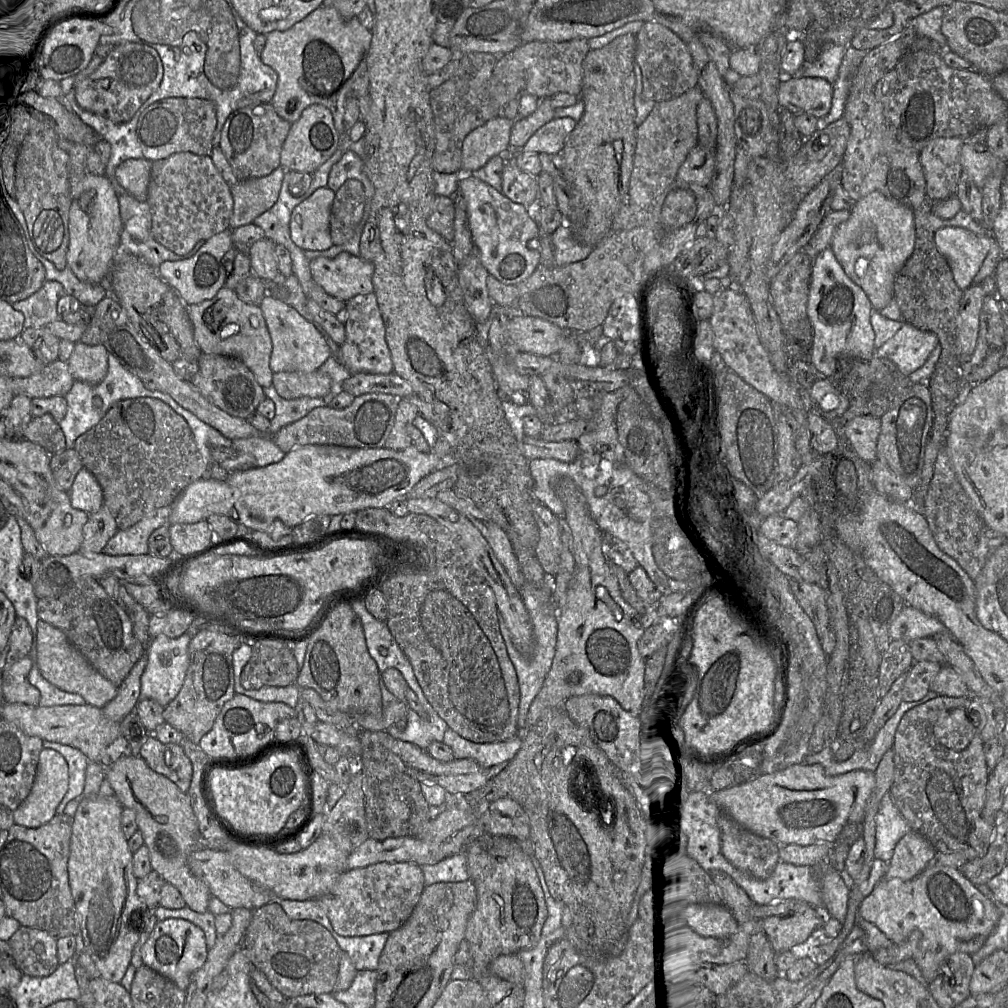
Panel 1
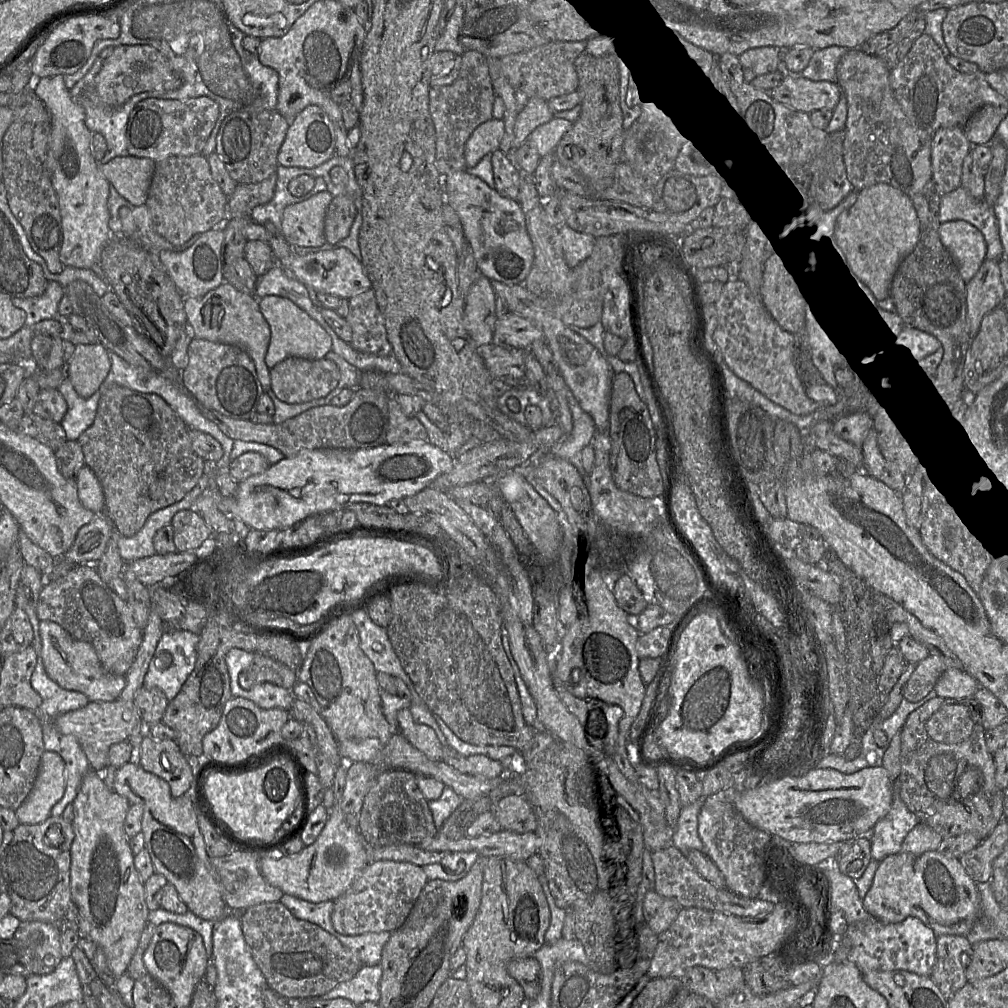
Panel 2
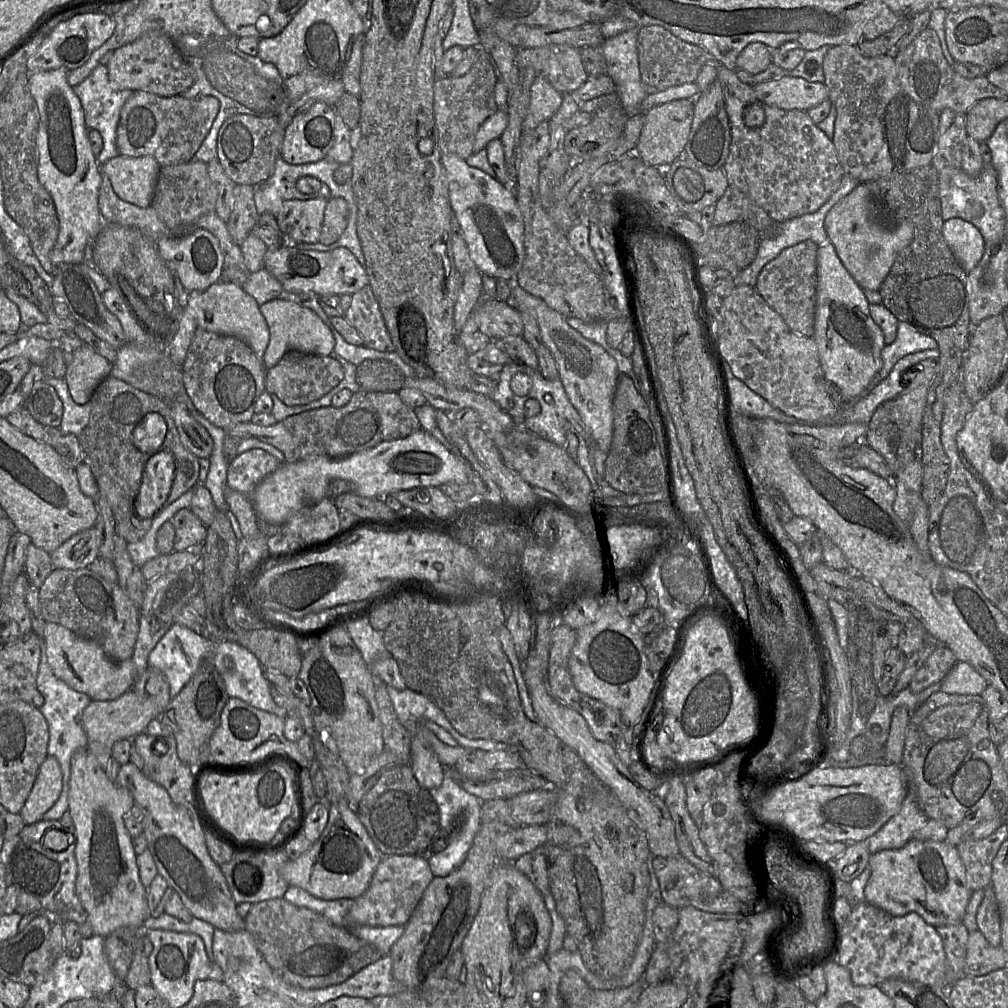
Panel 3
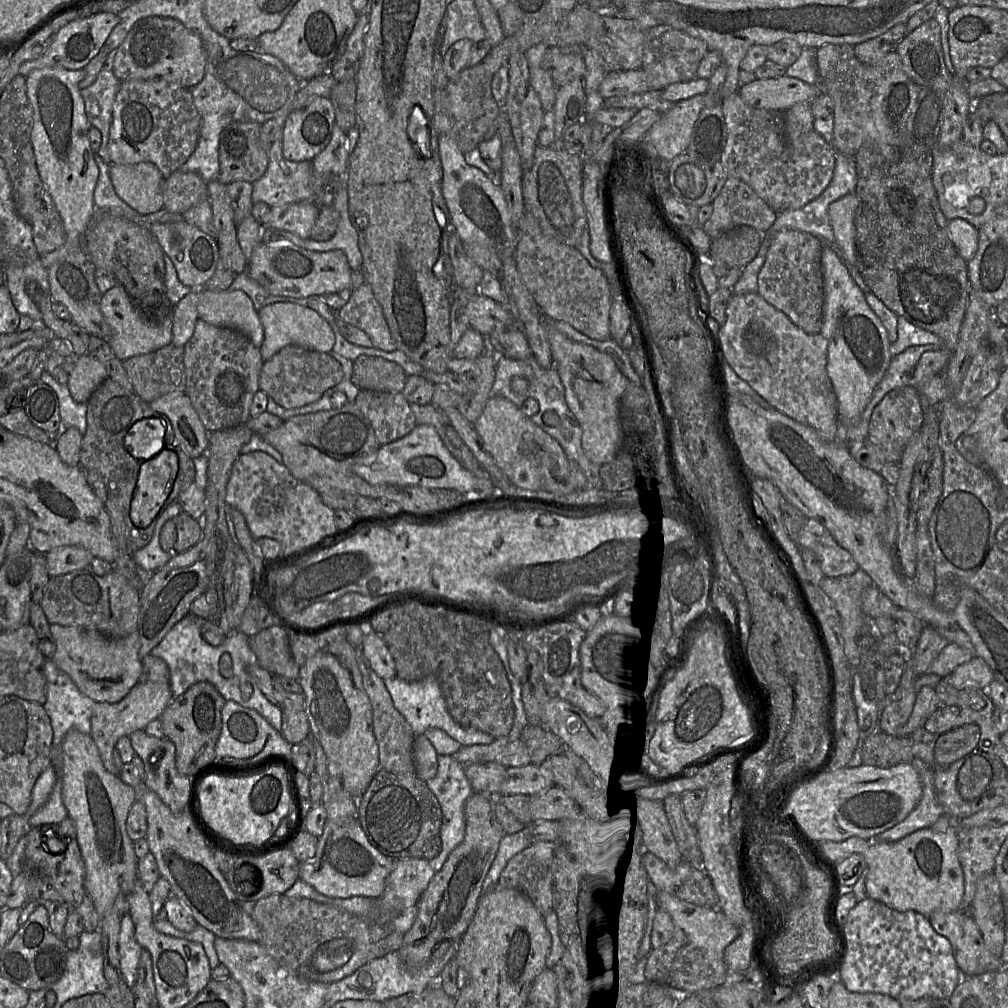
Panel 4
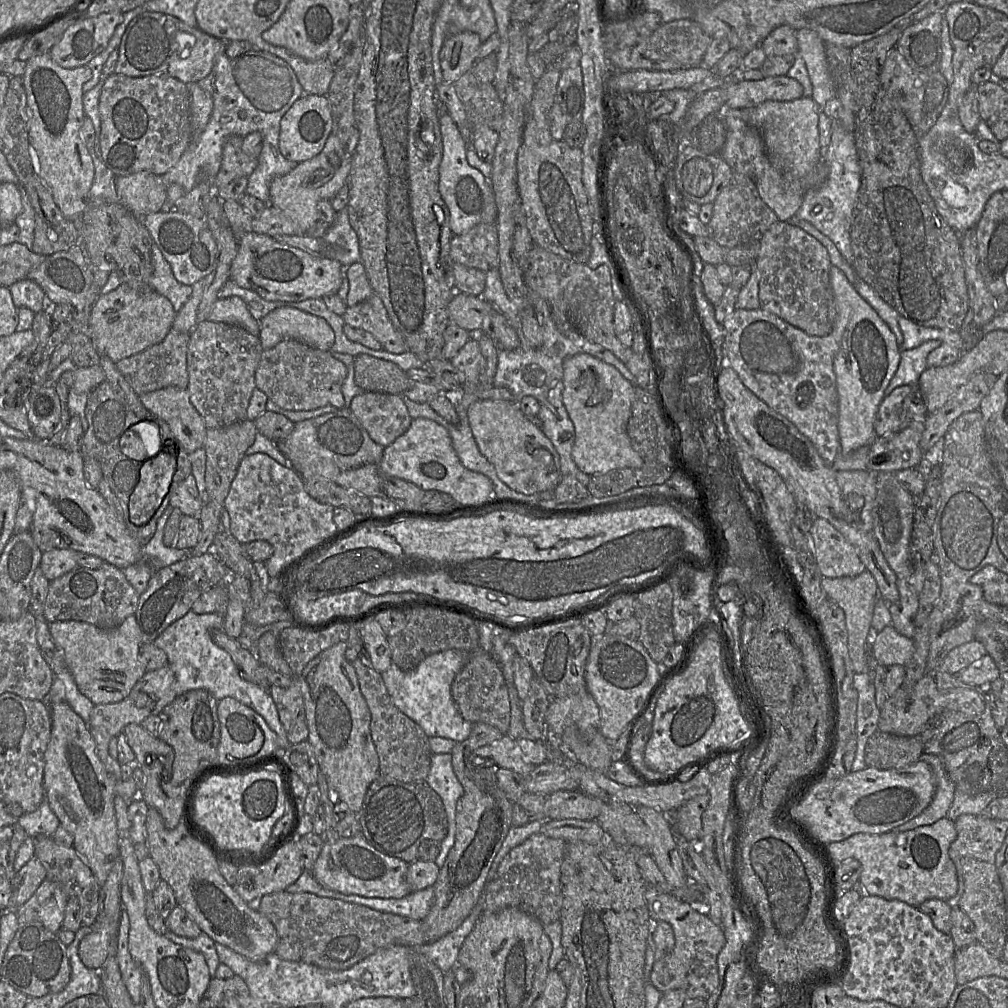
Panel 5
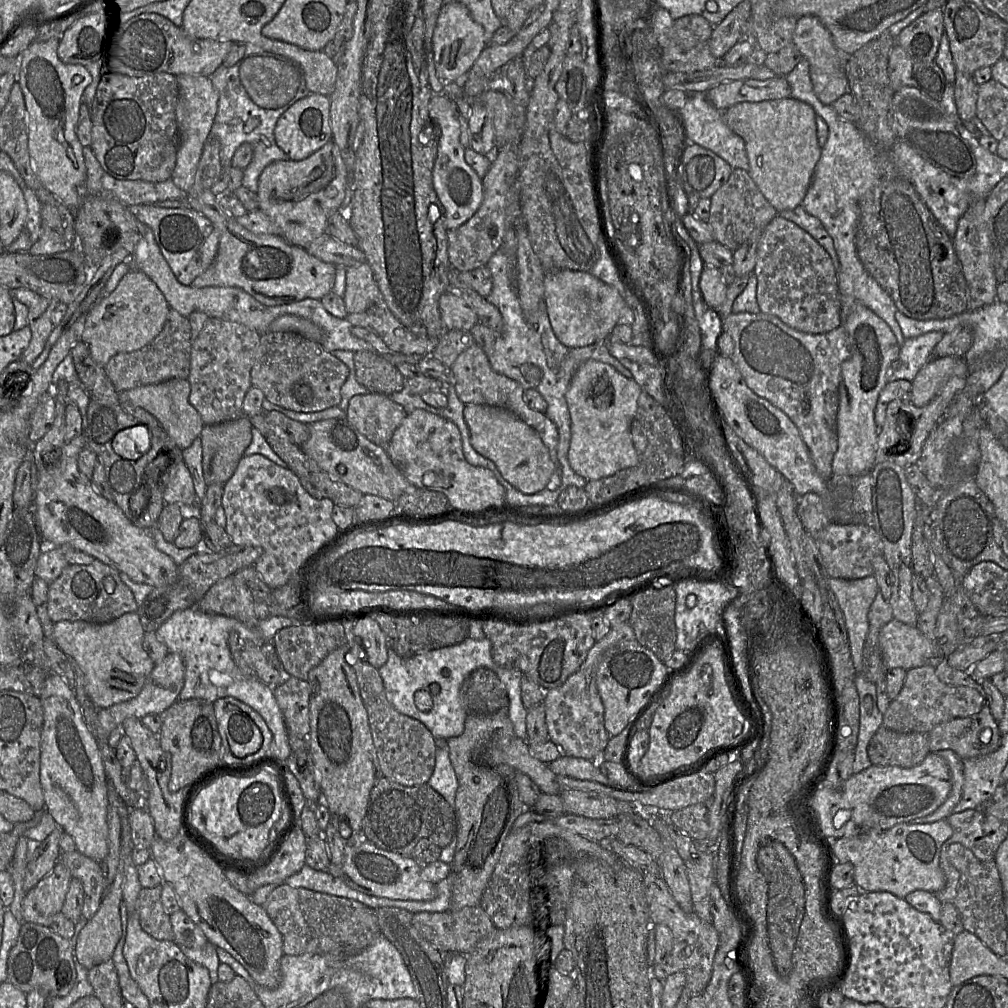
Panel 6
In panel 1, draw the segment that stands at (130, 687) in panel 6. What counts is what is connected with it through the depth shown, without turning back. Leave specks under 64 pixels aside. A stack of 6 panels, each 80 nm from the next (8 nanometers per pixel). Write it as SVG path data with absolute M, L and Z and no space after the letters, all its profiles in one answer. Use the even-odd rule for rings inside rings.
M39 620L36 639L38 668L48 682L60 690L80 695L87 704L97 708L103 708L117 695L118 687L101 675L60 629Z

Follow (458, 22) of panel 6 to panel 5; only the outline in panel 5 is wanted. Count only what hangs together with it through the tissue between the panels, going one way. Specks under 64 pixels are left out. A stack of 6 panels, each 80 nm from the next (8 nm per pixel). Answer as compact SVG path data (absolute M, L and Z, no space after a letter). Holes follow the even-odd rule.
M463 31L448 35L440 51L440 67L443 80L455 83L463 74L470 71L478 60L482 42L477 33Z

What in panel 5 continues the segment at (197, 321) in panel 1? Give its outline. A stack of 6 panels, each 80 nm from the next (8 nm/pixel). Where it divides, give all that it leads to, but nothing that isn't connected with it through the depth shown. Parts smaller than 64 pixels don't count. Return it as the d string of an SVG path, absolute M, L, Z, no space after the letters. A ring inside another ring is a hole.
M238 296L218 298L208 316L208 320L239 326L254 336L260 335L260 321L256 320Z

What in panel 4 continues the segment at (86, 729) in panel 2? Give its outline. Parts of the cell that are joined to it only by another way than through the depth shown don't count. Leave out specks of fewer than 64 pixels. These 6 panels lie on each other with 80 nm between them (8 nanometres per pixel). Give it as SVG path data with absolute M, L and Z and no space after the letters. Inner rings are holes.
M138 682L130 692L117 703L95 702L91 714L91 737L95 742L105 769L114 775L119 774L112 758L113 749L122 736L144 730L146 725L160 718L165 707L173 699L169 683Z

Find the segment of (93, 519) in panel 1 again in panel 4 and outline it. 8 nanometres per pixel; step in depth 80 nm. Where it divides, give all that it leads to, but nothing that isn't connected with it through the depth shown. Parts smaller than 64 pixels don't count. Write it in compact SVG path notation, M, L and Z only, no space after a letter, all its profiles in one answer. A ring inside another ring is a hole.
M78 545L59 546L46 554L47 572L50 577L67 574L86 568L93 559L93 555Z

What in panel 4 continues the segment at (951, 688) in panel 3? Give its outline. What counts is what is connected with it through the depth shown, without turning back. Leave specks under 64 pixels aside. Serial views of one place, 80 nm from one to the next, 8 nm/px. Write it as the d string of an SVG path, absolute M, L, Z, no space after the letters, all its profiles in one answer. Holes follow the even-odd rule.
M978 657L959 665L949 676L942 677L954 688L961 690L967 687L987 689L995 679L987 663Z

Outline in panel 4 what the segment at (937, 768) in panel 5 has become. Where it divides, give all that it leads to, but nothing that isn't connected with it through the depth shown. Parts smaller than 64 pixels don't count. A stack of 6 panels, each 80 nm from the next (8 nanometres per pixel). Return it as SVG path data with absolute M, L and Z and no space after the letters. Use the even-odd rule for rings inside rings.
M920 759L910 764L920 777L922 796L912 812L900 823L874 837L877 841L895 842L924 828L930 828L944 814L942 805L935 794L934 779L930 768Z

